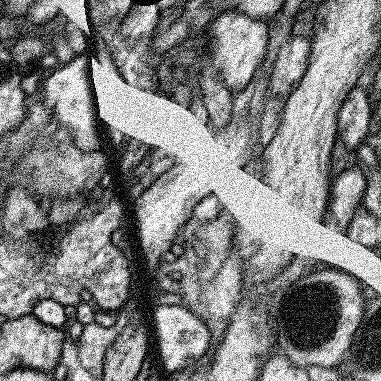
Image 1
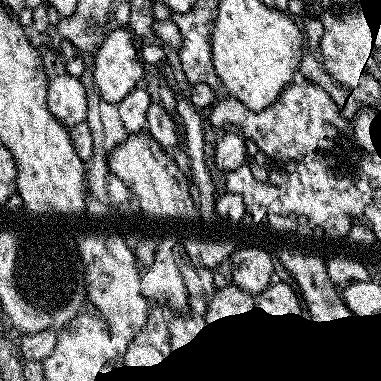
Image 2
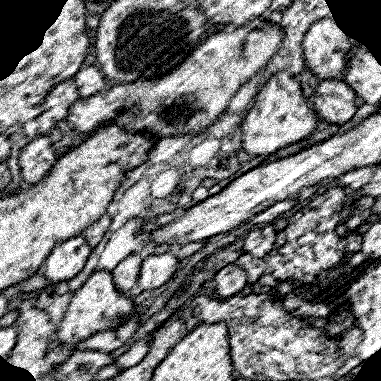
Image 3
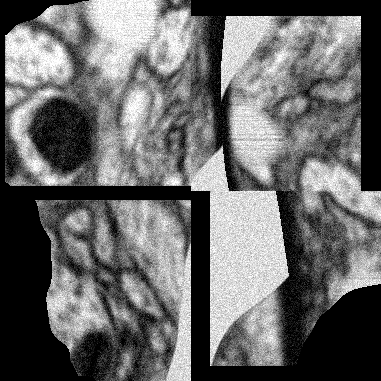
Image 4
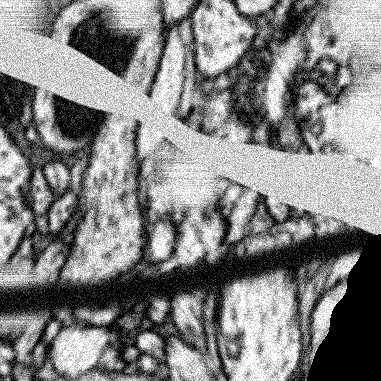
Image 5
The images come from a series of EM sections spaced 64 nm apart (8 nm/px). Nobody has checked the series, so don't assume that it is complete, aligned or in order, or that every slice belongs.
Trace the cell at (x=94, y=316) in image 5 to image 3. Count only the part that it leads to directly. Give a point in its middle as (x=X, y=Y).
(x=97, y=305)

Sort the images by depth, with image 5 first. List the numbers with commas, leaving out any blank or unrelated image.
5, 4, 1, 2, 3

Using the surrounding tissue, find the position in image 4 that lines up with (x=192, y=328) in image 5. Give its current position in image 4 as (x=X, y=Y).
(x=338, y=232)

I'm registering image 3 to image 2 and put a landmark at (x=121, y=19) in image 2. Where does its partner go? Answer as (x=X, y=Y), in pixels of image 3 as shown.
(x=58, y=354)

